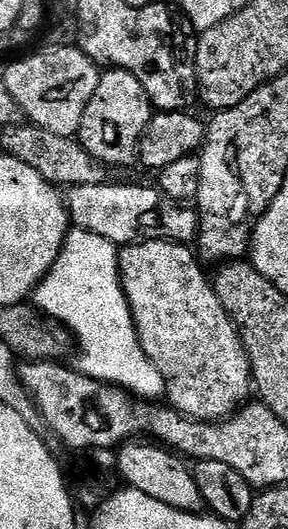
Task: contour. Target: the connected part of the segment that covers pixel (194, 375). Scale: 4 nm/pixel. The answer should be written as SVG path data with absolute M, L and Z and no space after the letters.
M146 239L122 246L119 251L121 288L125 290L143 353L147 353L155 369L159 369L165 378L164 394L169 395L168 402L191 419L220 421L246 402L245 394L251 391L249 358L237 326L223 309L210 276L207 271L205 275L196 257L188 250L186 244L168 239Z

